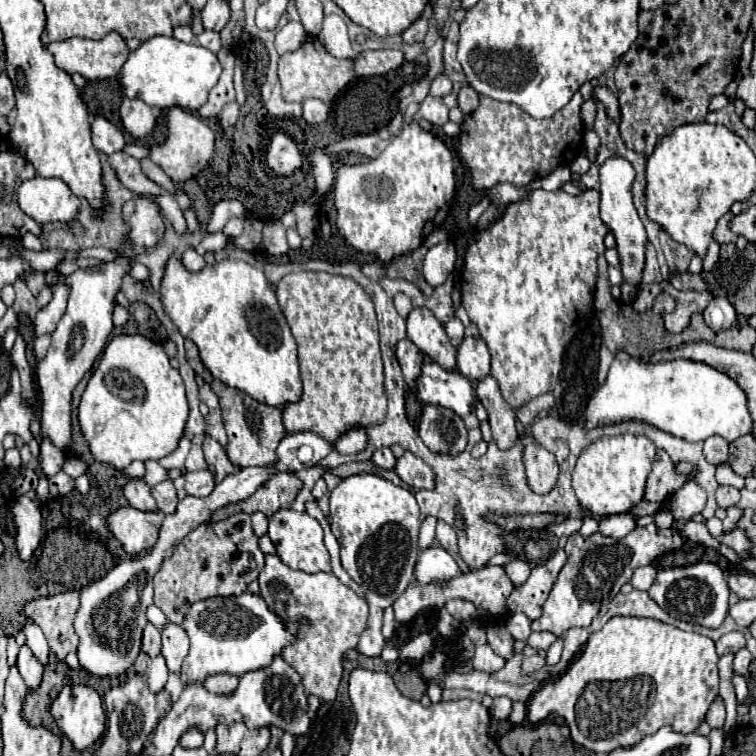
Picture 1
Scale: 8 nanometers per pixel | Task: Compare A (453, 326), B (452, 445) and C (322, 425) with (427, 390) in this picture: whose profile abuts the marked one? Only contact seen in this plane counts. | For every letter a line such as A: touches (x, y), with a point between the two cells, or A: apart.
A: apart
B: touches (444, 407)
C: apart

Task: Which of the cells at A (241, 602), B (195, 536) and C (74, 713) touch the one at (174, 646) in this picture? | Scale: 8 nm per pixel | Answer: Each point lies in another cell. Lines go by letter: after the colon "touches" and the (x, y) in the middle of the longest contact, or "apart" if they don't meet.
A: touches (188, 649)
B: touches (175, 623)
C: apart

